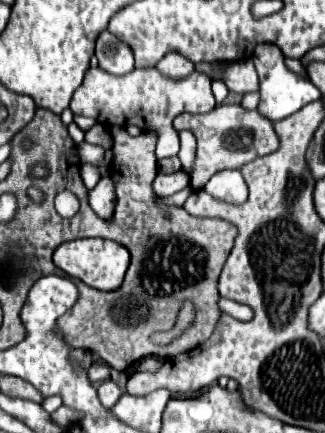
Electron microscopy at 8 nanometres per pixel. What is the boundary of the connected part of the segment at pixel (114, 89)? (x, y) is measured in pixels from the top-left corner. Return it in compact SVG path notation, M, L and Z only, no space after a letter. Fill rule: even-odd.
M90 68L86 72L84 84L74 92L70 110L78 116L94 118L96 122L104 126L136 124L142 130L156 130L158 132L156 158L162 160L168 156L176 156L180 152L178 132L172 128L174 116L182 112L204 114L216 106L211 83L208 83L210 80L211 78L198 70L194 70L190 76L182 80L174 80L160 74L158 68L136 68L134 72L124 74L124 76L108 74L102 68ZM198 86L200 86L200 98L196 94ZM196 100L200 100L200 104L196 104Z

